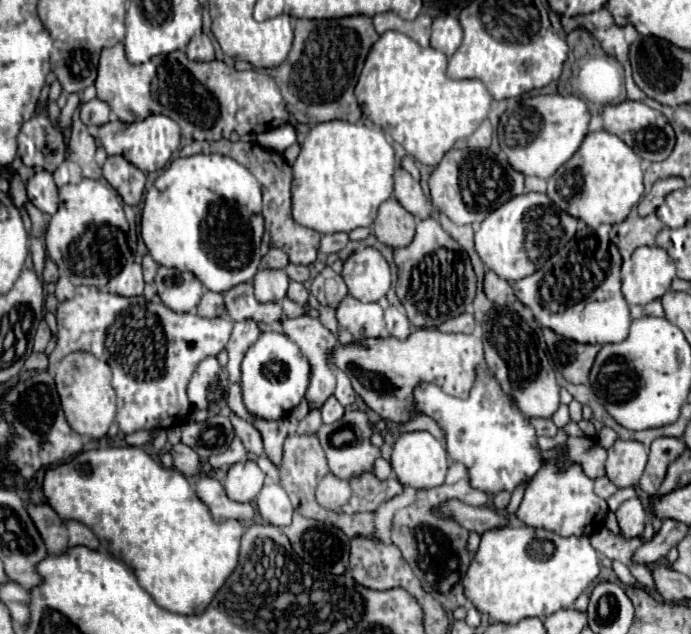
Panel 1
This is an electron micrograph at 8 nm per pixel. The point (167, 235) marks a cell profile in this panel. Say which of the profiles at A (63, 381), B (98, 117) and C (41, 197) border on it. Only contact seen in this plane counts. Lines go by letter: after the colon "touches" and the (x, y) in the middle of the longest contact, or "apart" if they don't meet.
A: apart
B: apart
C: apart

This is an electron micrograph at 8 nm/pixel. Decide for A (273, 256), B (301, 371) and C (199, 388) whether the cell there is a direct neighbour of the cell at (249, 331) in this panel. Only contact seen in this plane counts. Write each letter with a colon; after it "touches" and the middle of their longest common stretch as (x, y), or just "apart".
A: apart
B: touches (245, 354)
C: touches (227, 373)

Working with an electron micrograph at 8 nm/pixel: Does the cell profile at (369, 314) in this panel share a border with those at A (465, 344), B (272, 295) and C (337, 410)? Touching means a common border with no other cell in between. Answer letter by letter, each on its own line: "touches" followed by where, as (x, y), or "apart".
A: touches (371, 336)
B: apart
C: apart

